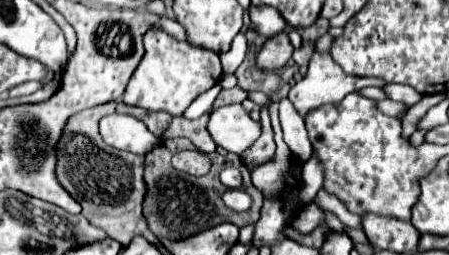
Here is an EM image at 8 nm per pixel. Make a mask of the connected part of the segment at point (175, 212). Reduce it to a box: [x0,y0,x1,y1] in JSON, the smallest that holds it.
[144,138,262,238]

